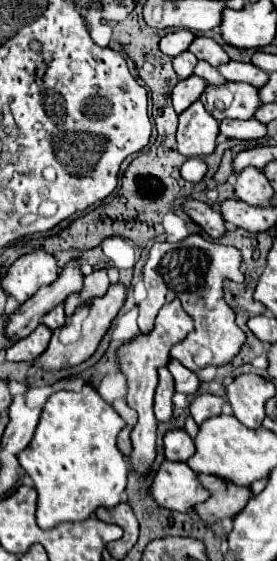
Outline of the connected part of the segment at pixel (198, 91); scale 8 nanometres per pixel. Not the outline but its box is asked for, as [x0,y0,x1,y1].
[172,75,208,113]

